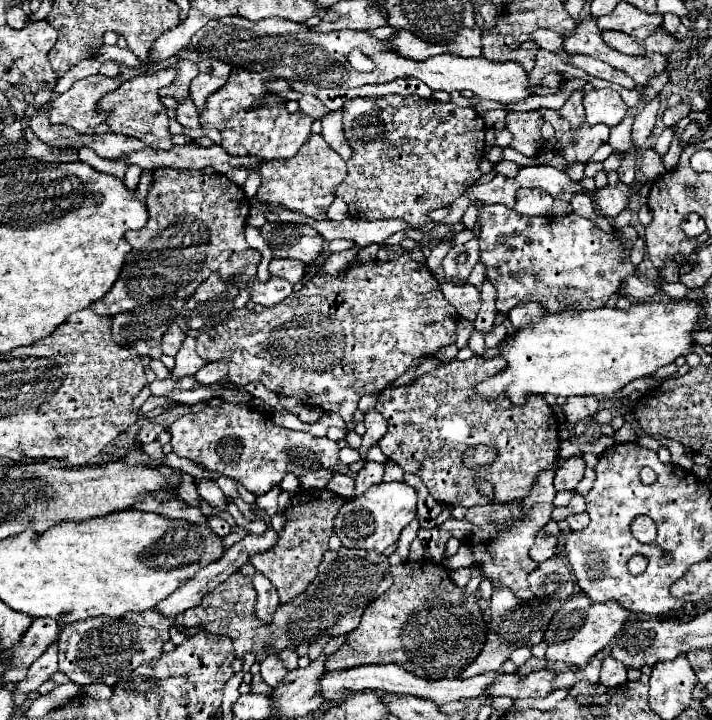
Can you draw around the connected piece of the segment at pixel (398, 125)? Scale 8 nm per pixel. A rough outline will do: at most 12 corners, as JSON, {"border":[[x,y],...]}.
{"border":[[343,105],[351,219],[411,229],[481,177],[471,107]]}

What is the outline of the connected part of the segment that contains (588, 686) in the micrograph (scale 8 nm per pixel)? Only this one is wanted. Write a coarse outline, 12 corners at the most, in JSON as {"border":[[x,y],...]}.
{"border":[[580,681],[568,693],[568,697],[580,694],[600,695],[607,691],[602,684]]}

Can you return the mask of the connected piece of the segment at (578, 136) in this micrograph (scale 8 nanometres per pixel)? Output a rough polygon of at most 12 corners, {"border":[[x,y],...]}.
{"border":[[581,125],[555,145],[569,163],[587,163],[607,143],[607,125]]}

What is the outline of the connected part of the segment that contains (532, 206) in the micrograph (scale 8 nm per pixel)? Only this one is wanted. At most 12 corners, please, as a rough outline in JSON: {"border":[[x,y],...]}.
{"border":[[537,189],[517,191],[513,211],[551,215],[553,197]]}

